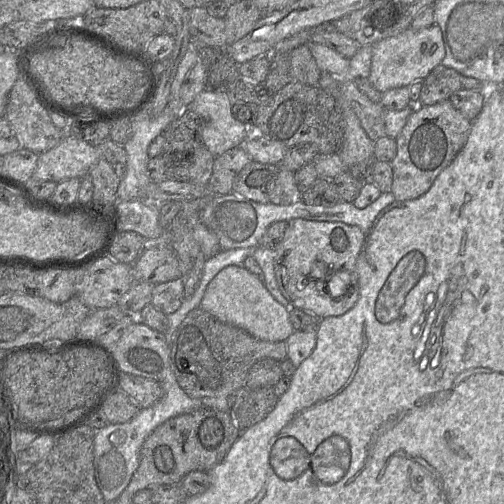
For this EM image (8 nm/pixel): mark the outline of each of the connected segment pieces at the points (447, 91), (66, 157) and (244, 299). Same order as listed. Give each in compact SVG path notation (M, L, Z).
M443 65L436 66L422 81L420 97L415 106L431 106L448 100L453 93L462 89L487 89L476 78L460 74Z
M73 135L65 137L53 148L39 154L31 179L54 181L87 176L98 161L95 145Z
M229 265L220 270L208 284L200 308L261 341L286 341L295 330L289 317L290 308L276 301L263 281L243 265Z

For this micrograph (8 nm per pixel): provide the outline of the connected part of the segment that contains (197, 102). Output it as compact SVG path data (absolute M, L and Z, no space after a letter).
M204 89L189 105L202 118L202 144L215 157L237 147L250 134L250 128L233 117L232 104L229 93Z

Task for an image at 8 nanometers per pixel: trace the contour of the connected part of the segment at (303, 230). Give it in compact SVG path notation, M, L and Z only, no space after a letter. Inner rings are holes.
M295 218L288 221L284 236L274 251L274 272L278 288L289 301L290 308L299 308L317 319L341 316L358 301L356 262L364 241L364 232L343 222L321 222ZM343 271L349 283L332 296L326 288L329 273ZM353 282L353 287L351 287Z

